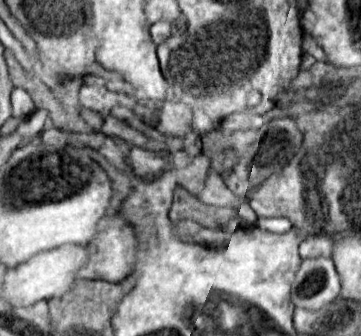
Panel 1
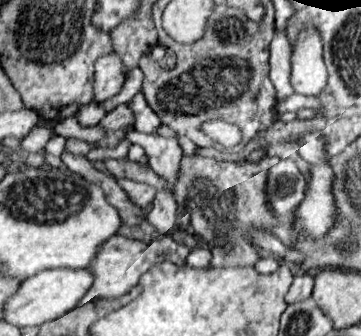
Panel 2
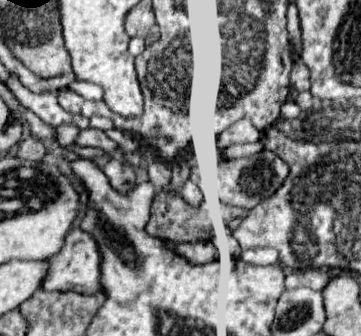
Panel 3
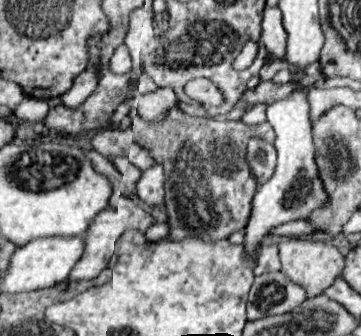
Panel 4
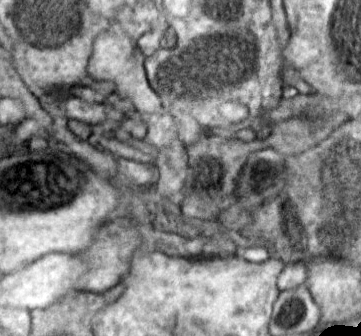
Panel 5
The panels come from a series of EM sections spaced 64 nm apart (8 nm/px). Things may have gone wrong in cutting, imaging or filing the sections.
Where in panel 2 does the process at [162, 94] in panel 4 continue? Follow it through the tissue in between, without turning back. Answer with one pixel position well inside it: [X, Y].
[165, 154]

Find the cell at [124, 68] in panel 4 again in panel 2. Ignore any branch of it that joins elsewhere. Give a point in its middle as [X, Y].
[134, 83]

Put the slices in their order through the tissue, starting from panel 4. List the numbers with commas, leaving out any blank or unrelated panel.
4, 2, 5, 1, 3

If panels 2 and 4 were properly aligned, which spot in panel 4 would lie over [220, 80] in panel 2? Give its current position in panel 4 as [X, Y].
[211, 41]

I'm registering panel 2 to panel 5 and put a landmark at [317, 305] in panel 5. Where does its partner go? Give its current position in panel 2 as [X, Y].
[325, 319]

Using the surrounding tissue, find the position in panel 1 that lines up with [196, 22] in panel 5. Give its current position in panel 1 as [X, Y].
[207, 9]

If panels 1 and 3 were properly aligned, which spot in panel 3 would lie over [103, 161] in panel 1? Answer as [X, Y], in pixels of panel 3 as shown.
[81, 172]

